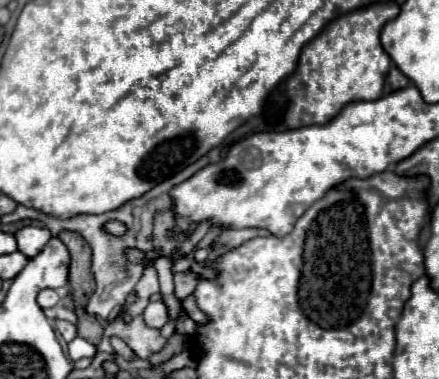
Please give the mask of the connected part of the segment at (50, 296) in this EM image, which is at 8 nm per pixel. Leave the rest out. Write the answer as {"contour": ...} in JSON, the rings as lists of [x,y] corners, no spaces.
{"contour":[[[43,290],[43,292],[41,292],[41,302],[39,302],[39,306],[41,306],[41,308],[53,308],[59,300],[61,300],[61,294],[59,294],[57,290]]]}

